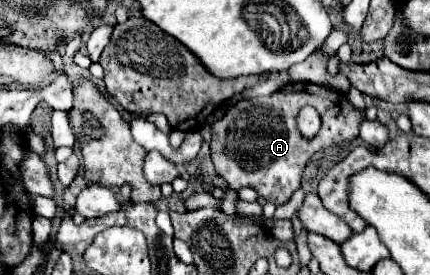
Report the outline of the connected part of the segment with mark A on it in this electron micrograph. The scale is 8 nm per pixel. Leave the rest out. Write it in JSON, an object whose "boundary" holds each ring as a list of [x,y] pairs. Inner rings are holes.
{"boundary":[[[291,83],[269,97],[241,99],[211,125],[211,159],[215,173],[235,191],[253,187],[267,201],[281,205],[299,189],[307,161],[333,145],[345,145],[359,137],[363,119],[365,115],[343,93],[315,83]],[[305,105],[315,107],[321,115],[321,129],[313,139],[303,137],[297,129],[297,115]]]}

